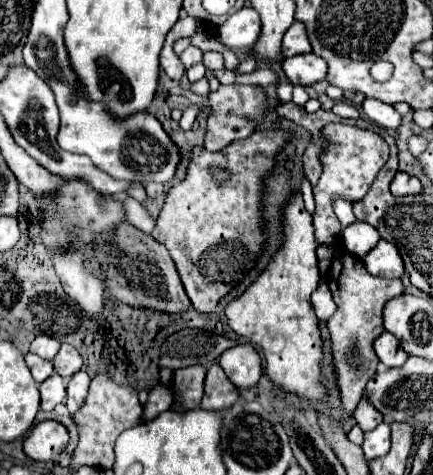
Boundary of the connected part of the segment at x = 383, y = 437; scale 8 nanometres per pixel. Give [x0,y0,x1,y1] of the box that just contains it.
[362,421,390,459]

